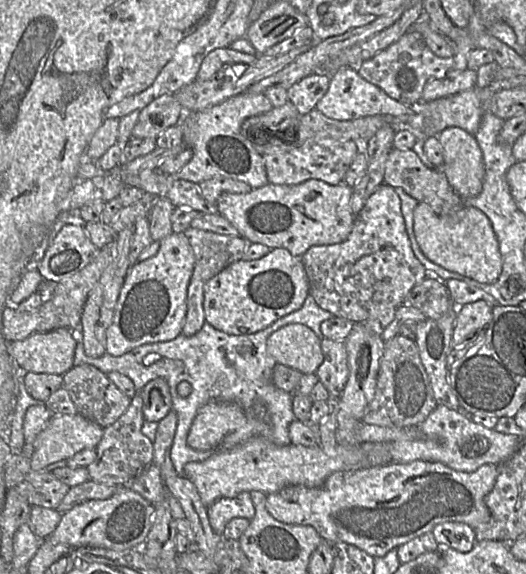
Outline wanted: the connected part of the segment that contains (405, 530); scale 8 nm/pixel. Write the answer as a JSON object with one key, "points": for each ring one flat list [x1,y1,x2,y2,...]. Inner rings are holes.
{"points":[[422,460,338,471,318,487,293,485,267,494,266,509,282,523,312,526,323,541,347,543,377,558,441,523,460,522,473,529,489,522,485,498,497,474,498,465,494,464,467,473]]}

